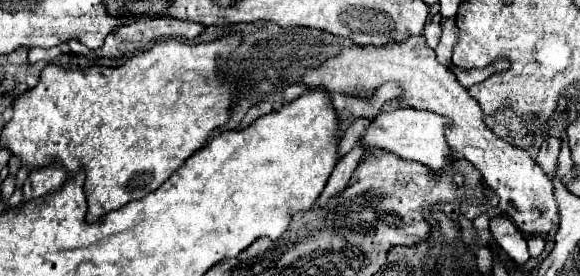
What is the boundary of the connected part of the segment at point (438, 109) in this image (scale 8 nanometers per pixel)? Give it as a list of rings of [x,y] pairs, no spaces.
[[[411,36],[407,42],[403,44],[389,44],[389,46],[349,46],[343,48],[339,54],[335,54],[331,60],[323,62],[321,66],[311,66],[303,72],[299,84],[307,86],[307,88],[325,88],[329,92],[341,92],[347,96],[355,96],[355,94],[367,94],[371,90],[381,88],[385,82],[393,82],[397,86],[403,88],[401,96],[395,98],[395,102],[399,102],[401,106],[411,106],[417,110],[431,110],[435,114],[441,114],[445,118],[451,120],[451,126],[445,128],[445,138],[449,148],[453,150],[455,156],[461,156],[465,160],[469,160],[481,174],[485,184],[495,190],[495,194],[499,196],[499,208],[501,212],[517,224],[517,228],[527,234],[527,236],[545,236],[549,234],[553,228],[557,228],[559,224],[559,204],[555,200],[555,188],[553,182],[545,176],[545,172],[537,166],[535,160],[531,160],[531,156],[517,146],[511,146],[507,142],[503,142],[499,136],[495,136],[487,126],[483,126],[483,110],[477,104],[475,98],[469,96],[469,92],[459,84],[459,80],[455,78],[455,74],[441,66],[435,58],[435,52],[427,46],[423,36]]]

